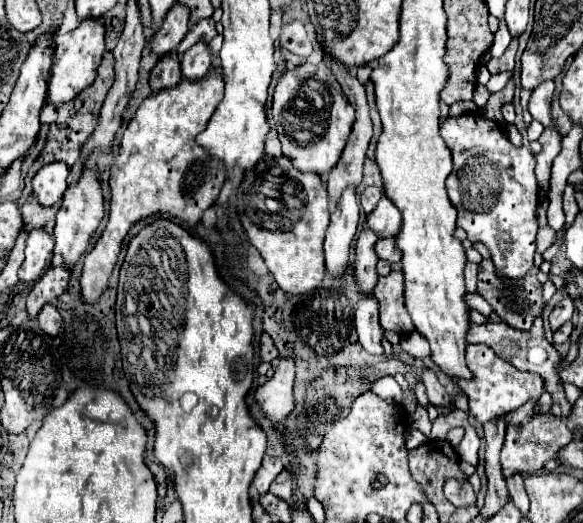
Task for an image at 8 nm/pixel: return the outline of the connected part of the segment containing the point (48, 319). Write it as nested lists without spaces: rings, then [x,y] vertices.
[[[48,303],[48,305],[44,305],[44,309],[40,309],[38,323],[44,329],[44,333],[48,333],[48,335],[54,337],[58,333],[60,325],[62,325],[62,317],[60,317],[58,309],[52,303]]]

